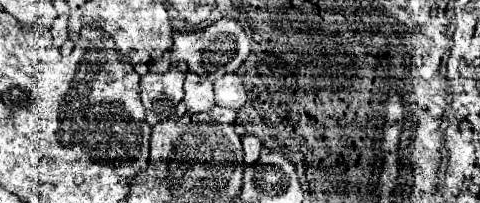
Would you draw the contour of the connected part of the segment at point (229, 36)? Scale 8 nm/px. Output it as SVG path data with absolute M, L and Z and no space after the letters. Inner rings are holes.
M224 17L224 19L216 21L214 25L198 31L198 33L190 33L190 35L174 33L172 65L176 65L178 61L186 61L192 73L216 79L216 77L222 77L226 73L234 73L246 61L248 53L250 53L250 43L248 43L244 29L234 19Z

